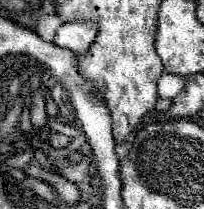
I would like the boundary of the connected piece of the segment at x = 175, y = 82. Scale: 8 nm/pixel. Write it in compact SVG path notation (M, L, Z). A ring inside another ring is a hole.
M167 72L157 80L157 88L159 88L159 94L163 98L177 96L177 92L181 92L183 84L185 84L185 78L183 76L171 76Z

